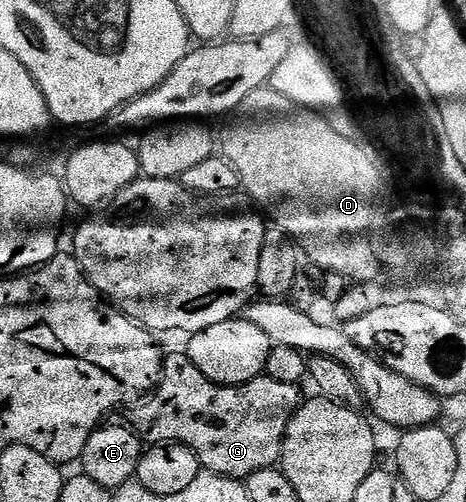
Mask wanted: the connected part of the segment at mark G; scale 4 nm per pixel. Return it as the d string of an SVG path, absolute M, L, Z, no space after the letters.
M179 351L164 360L159 384L150 396L130 410L129 425L148 446L184 445L194 451L206 472L245 479L253 471L280 464L287 425L301 404L299 391L299 385L277 383L266 375L244 385L218 385L197 371L186 352Z

